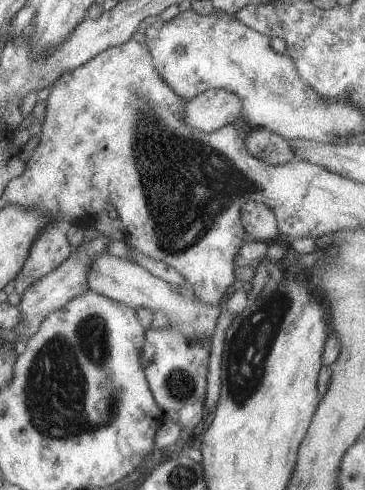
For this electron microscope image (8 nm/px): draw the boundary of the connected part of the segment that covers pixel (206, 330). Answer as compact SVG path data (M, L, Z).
M107 251L98 253L92 259L86 277L88 289L94 293L104 295L116 303L124 303L134 310L140 307L150 309L152 312L164 313L167 323L174 325L190 341L200 341L200 339L212 337L212 331L214 331L214 325L216 325L216 319L220 313L219 304L204 305L198 298L188 299L188 297L176 293L169 283L154 277L146 269L142 269L140 265L136 265L128 259L120 259L120 257L110 255Z

